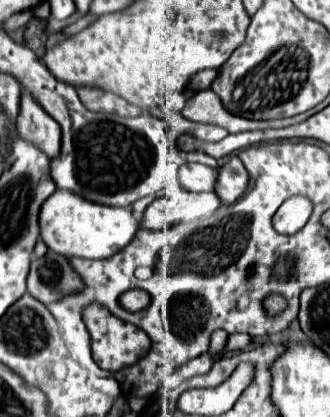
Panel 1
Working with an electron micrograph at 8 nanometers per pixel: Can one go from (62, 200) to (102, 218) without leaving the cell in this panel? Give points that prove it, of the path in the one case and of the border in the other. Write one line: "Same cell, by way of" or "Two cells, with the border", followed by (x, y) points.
Same cell, by way of (96, 213), (100, 221)

